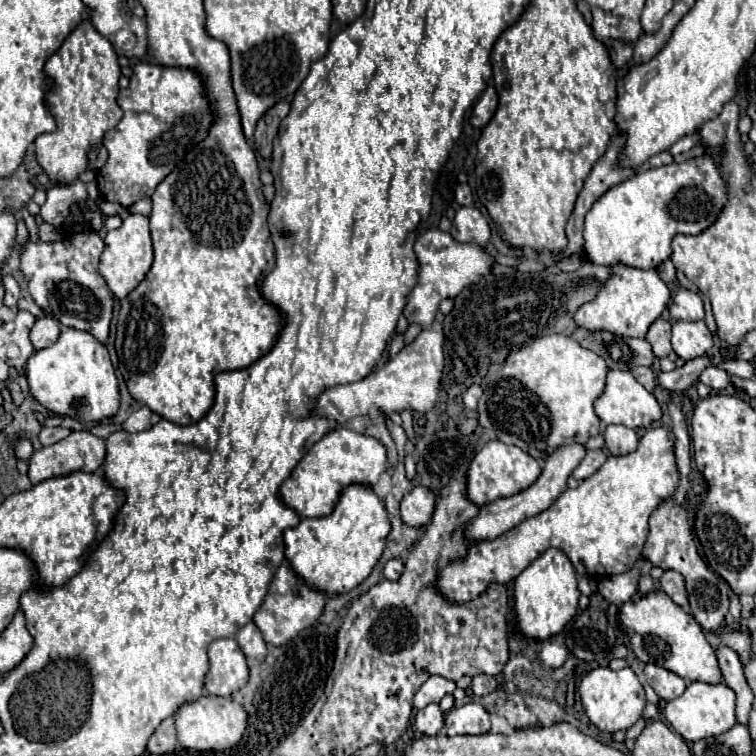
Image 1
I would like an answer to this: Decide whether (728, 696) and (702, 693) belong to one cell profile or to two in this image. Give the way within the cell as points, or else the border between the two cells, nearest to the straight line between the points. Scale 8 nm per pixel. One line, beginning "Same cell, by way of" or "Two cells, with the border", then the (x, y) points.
Same cell, by way of (715, 693)

